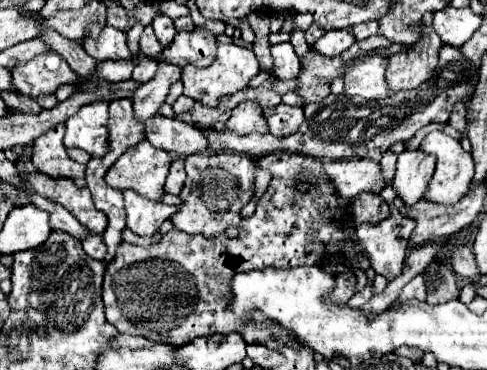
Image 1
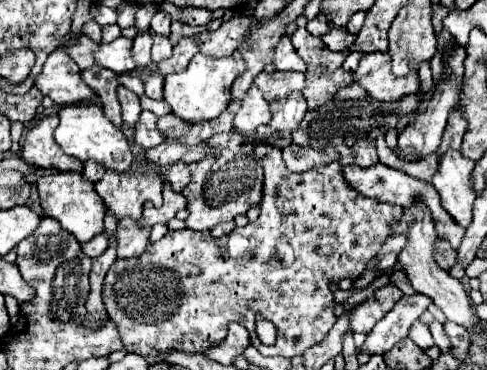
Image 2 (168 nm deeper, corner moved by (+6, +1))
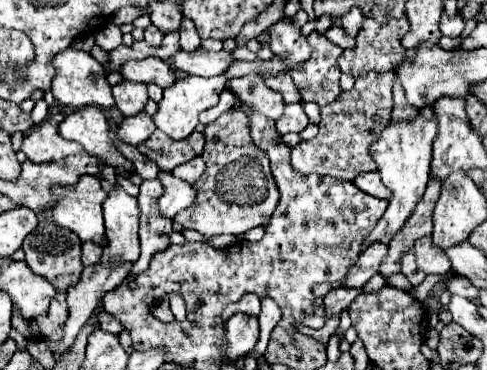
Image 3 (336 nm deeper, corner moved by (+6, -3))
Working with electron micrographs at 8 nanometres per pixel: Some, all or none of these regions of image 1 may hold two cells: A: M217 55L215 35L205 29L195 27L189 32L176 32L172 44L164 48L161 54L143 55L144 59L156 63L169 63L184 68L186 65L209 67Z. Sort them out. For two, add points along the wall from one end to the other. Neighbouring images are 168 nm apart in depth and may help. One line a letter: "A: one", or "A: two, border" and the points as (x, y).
A: one

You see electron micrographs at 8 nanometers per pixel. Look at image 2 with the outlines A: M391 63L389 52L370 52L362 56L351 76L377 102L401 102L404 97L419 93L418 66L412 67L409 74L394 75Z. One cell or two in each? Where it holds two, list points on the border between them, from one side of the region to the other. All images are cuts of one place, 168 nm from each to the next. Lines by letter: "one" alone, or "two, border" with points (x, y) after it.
A: one

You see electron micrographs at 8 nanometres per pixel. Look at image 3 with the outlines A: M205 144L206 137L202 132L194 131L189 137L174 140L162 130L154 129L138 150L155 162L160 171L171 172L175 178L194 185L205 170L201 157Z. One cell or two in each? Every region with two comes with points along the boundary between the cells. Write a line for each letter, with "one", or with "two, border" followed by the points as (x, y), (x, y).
A: two, border (200, 156), (198, 155), (176, 165), (171, 171)

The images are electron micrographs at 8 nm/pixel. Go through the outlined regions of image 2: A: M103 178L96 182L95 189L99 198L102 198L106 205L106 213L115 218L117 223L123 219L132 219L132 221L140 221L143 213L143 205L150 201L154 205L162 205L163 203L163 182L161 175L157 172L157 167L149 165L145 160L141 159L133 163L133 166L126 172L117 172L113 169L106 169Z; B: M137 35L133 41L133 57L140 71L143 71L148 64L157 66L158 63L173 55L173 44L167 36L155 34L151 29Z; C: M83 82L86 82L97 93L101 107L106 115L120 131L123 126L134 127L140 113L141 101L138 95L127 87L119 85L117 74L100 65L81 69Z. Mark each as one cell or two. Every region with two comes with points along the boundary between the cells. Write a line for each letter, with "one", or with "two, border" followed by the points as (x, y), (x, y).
A: one
B: two, border (153, 33), (150, 49), (150, 58), (153, 63)
C: two, border (119, 85), (116, 88), (116, 97), (120, 106), (121, 120), (124, 125)

